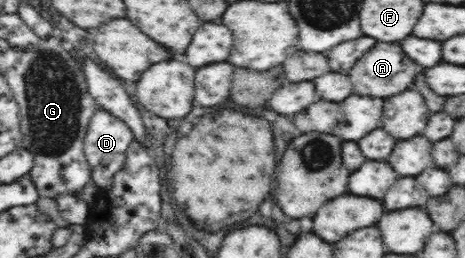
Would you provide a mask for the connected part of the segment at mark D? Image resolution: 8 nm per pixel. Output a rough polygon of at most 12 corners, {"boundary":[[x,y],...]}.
{"boundary":[[100,108],[91,117],[84,151],[92,181],[111,186],[125,164],[133,131]]}

